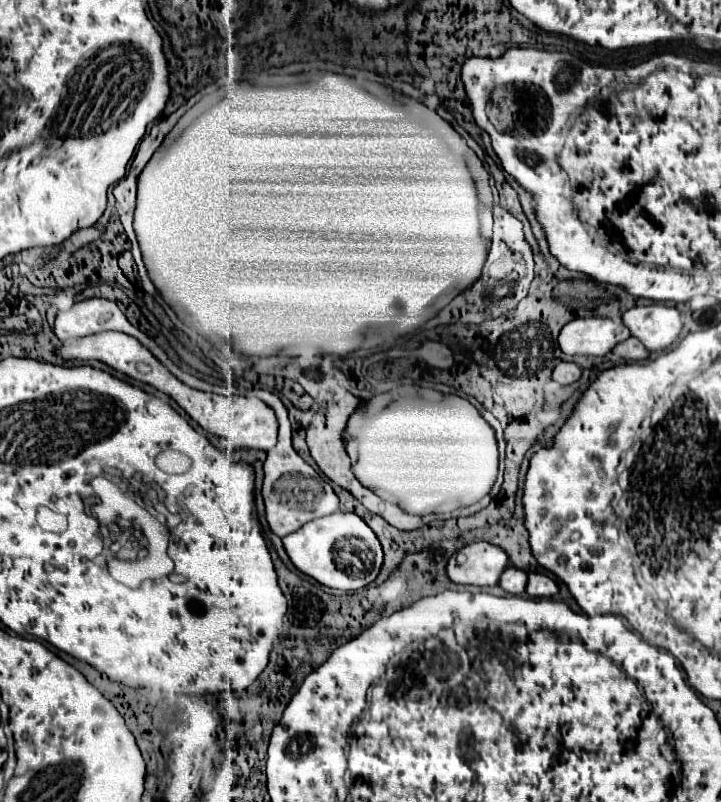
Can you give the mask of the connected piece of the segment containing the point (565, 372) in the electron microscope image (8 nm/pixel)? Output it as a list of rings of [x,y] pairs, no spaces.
[[[574,363],[574,367],[554,367],[552,372],[552,379],[563,385],[569,385],[580,379],[582,375],[582,368]]]

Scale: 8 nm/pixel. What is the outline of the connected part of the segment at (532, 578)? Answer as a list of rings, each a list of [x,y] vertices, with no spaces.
[[[529,574],[529,580],[527,580],[527,594],[533,596],[533,598],[551,598],[553,594],[557,594],[557,584],[555,580],[551,580],[549,576],[545,574]]]

